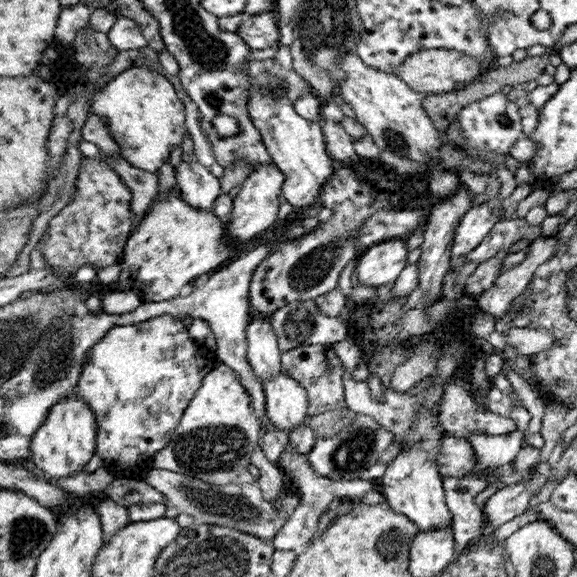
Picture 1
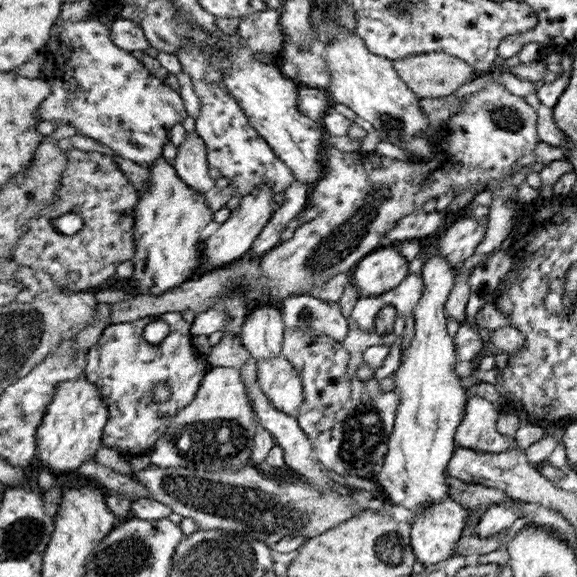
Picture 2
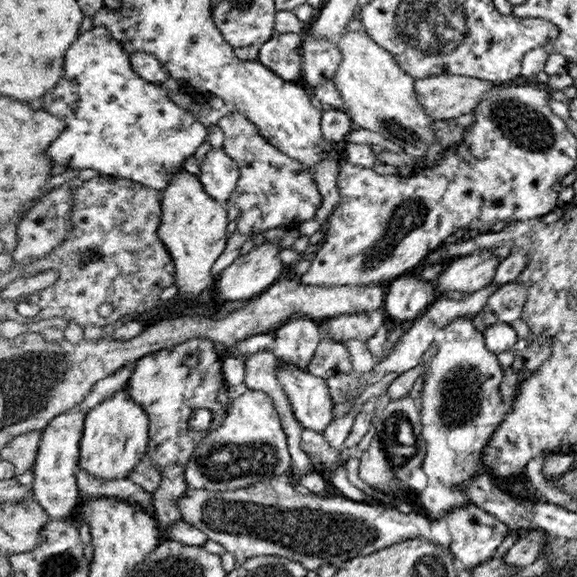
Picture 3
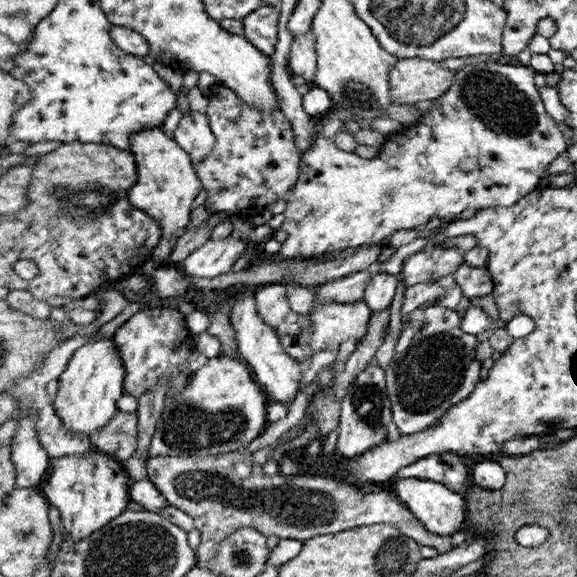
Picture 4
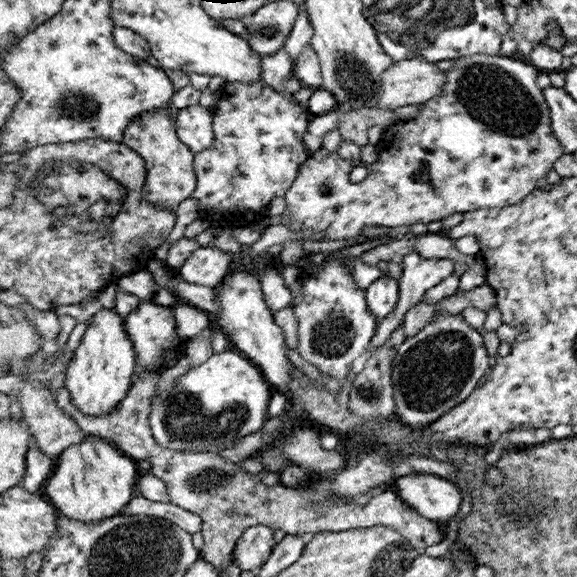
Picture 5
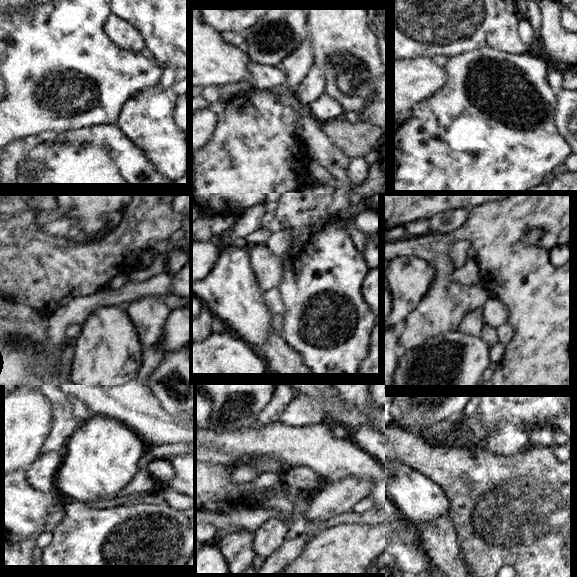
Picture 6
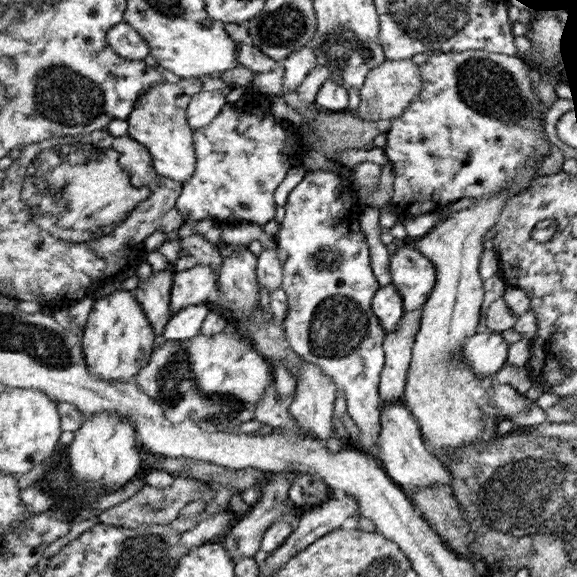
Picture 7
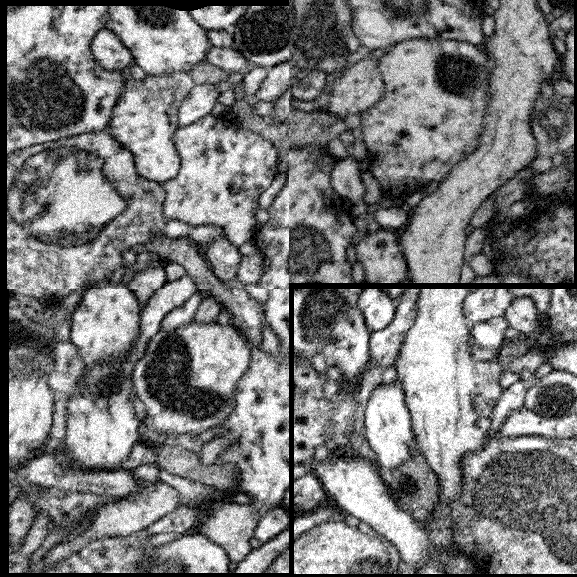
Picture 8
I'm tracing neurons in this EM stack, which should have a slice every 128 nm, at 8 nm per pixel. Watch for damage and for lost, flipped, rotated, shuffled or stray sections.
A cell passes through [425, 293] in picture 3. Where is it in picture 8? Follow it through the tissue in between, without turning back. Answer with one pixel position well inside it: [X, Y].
[379, 308]

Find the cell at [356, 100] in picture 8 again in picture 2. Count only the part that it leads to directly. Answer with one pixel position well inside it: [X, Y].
[434, 75]

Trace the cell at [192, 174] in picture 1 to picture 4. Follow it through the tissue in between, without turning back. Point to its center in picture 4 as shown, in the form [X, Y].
[194, 133]

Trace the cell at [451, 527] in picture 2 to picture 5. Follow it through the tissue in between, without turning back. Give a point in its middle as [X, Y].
[431, 496]

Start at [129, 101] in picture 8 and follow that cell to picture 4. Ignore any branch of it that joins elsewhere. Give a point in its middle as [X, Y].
[168, 185]

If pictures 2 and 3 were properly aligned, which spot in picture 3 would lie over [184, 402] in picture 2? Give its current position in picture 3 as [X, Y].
[217, 430]

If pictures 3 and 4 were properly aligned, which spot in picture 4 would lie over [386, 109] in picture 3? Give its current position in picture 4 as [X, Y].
[364, 88]

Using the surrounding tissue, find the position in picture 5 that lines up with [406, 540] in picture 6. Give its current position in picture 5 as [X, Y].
[414, 528]

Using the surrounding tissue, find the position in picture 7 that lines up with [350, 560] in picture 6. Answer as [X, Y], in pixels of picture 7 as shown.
[346, 565]

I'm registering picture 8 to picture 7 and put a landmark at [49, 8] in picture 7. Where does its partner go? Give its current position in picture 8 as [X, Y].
[30, 16]

